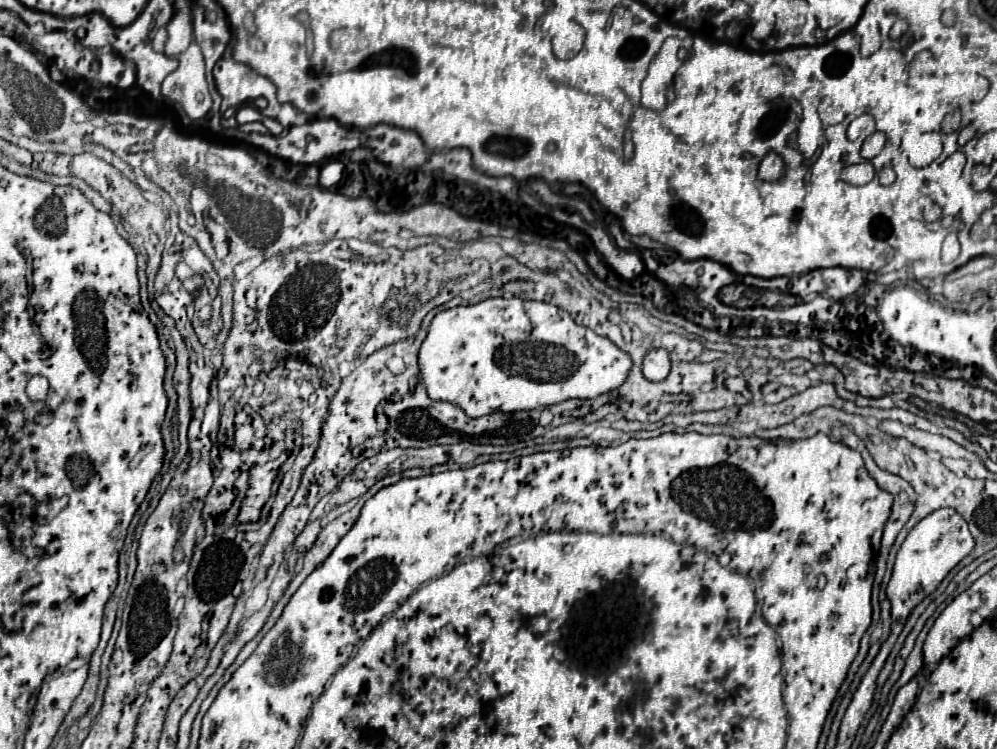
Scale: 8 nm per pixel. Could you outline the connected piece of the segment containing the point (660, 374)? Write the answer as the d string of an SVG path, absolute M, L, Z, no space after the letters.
M658 348L658 350L650 350L644 358L644 364L642 364L642 372L648 380L652 382L662 382L668 372L670 372L670 358L668 358L668 352Z

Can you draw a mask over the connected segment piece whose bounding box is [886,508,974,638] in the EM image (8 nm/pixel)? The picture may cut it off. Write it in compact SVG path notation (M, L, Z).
M940 508L932 514L928 514L908 532L904 544L900 546L900 550L896 554L894 572L892 572L892 578L886 588L888 600L892 604L892 638L896 638L896 634L900 634L910 612L928 594L932 594L938 588L938 584L944 580L944 576L962 558L966 558L972 548L974 548L974 538L968 530L968 524L952 508Z

